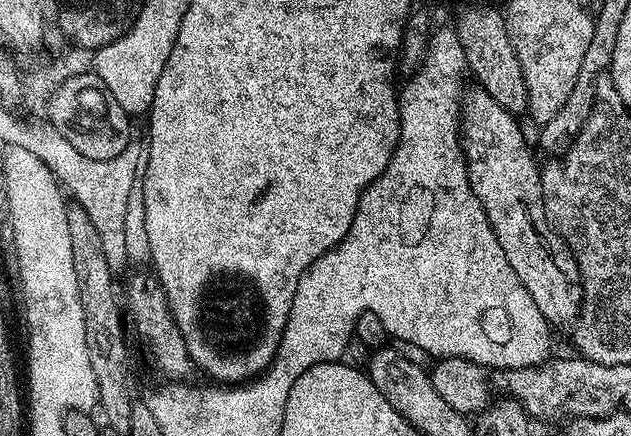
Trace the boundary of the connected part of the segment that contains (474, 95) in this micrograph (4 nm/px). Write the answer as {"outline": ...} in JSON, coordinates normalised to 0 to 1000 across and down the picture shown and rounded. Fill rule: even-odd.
{"outline":[[[748,200],[737,213],[731,245],[731,321],[734,326],[734,362],[740,367],[743,420],[750,429],[750,447],[762,466],[769,493],[775,502],[775,521],[781,521],[781,539],[788,539],[788,557],[794,557],[794,576],[800,576],[800,594],[807,594],[807,612],[819,622],[819,640],[838,667],[845,695],[851,695],[851,713],[875,750],[884,745],[910,748],[918,732],[918,706],[924,702],[924,642],[911,601],[911,587],[902,576],[897,557],[870,511],[864,493],[861,463],[861,411],[857,383],[848,374],[848,360],[829,317],[829,296],[821,287],[818,266],[788,236],[781,236],[781,218],[769,206]]]}

